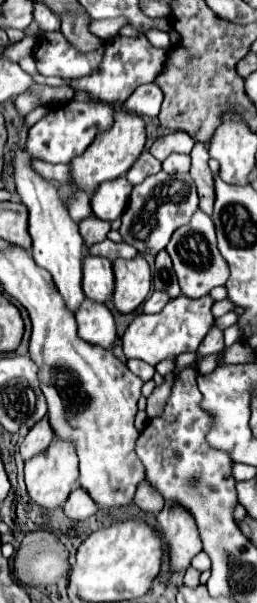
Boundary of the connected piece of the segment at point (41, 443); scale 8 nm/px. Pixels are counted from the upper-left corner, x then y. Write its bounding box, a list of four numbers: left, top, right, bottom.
[21,417,55,461]

